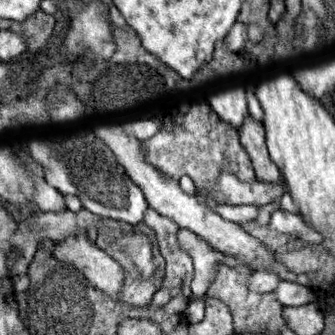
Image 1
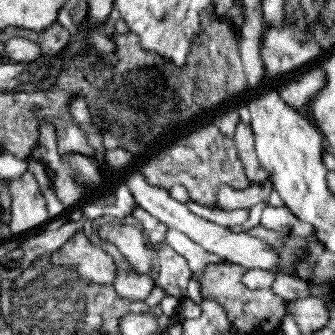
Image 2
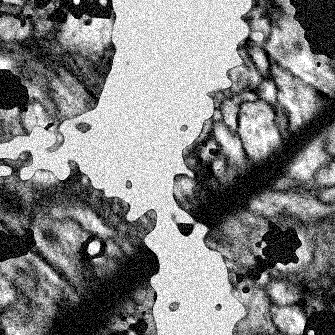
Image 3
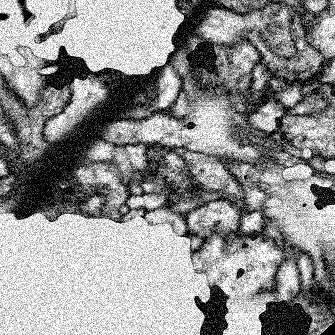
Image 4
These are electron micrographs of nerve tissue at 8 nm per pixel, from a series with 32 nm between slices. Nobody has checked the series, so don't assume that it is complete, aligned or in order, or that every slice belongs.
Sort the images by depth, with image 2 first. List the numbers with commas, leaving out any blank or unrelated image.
2, 1, 3, 4

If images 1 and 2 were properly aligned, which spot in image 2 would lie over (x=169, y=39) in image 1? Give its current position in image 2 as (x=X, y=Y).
(x=163, y=29)

